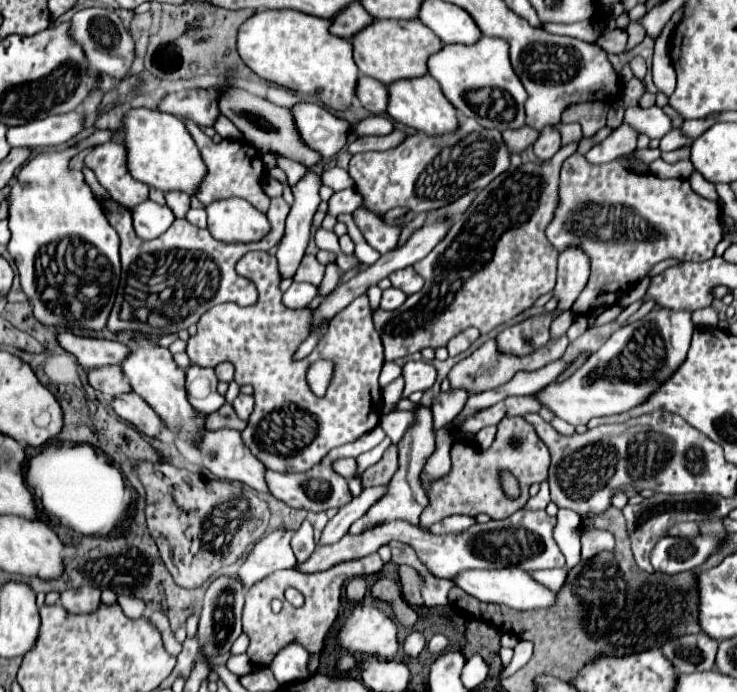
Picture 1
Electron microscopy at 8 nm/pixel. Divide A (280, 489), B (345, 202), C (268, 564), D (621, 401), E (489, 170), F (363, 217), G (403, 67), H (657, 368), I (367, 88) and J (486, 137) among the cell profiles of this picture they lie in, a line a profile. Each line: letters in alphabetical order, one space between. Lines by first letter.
A
B
C
D H
E J
F
G
I

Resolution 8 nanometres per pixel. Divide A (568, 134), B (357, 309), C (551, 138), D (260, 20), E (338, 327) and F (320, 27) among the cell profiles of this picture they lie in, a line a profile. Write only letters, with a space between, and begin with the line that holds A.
A
B E
C
D F

